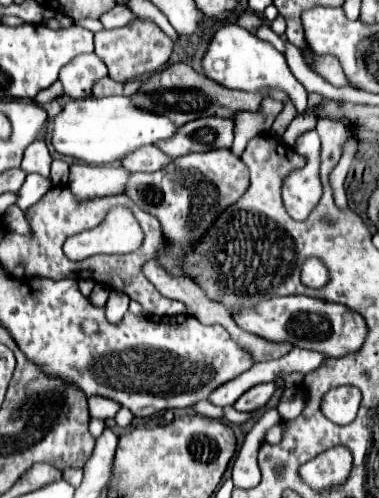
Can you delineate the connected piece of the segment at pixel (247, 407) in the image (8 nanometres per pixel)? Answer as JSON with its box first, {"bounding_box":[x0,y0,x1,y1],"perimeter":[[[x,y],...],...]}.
{"bounding_box":[234,383,276,411],"perimeter":[[[262,383],[262,385],[256,385],[252,387],[250,391],[246,391],[236,403],[234,403],[234,409],[236,411],[256,411],[260,407],[264,407],[268,403],[268,399],[274,395],[276,387],[274,383]]]}

